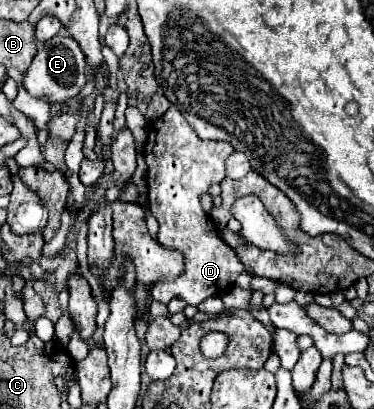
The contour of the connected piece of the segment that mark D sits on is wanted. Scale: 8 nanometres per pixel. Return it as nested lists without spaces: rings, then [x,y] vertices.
[[[174,105],[150,123],[150,139],[144,145],[150,211],[160,223],[160,245],[184,255],[184,273],[178,279],[160,281],[152,287],[152,297],[164,305],[168,305],[174,297],[184,299],[190,305],[198,305],[206,297],[224,293],[242,273],[254,277],[254,273],[238,259],[236,251],[226,245],[220,235],[216,235],[216,223],[202,211],[200,205],[202,195],[206,195],[212,185],[226,179],[224,163],[232,151],[234,149],[228,141],[200,141]]]

